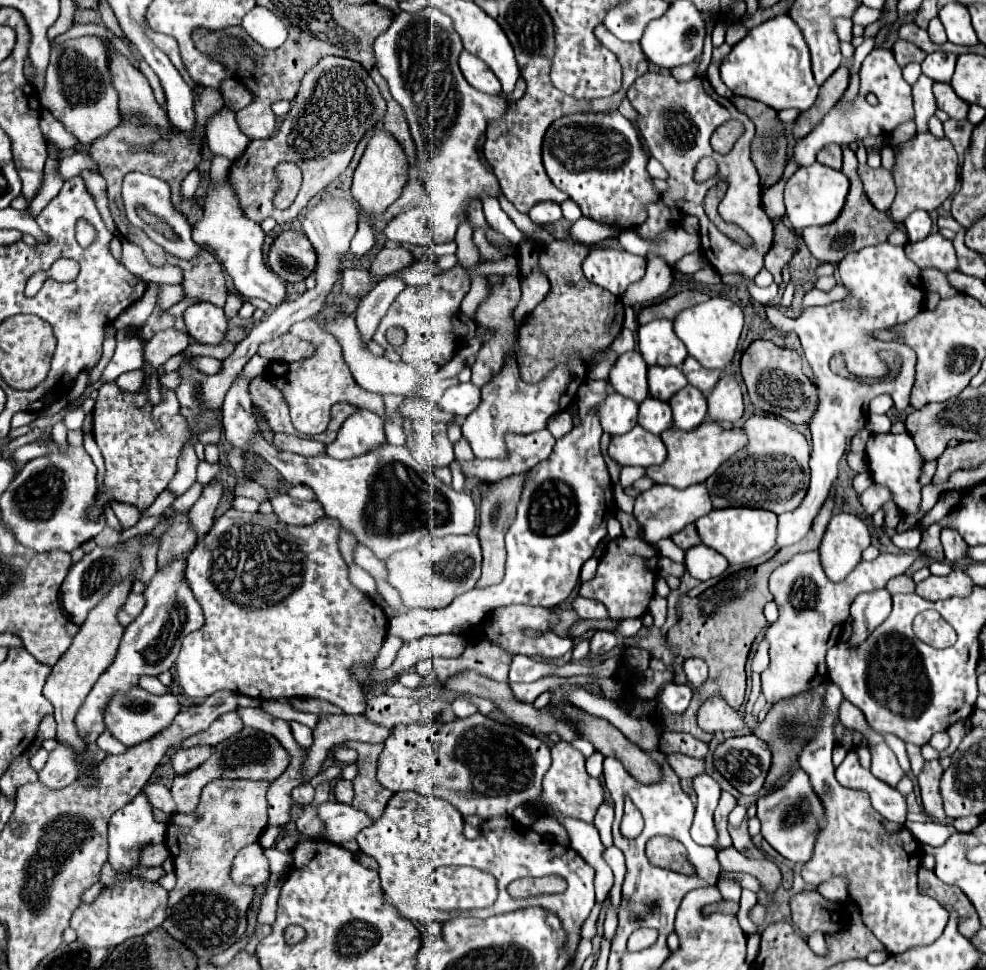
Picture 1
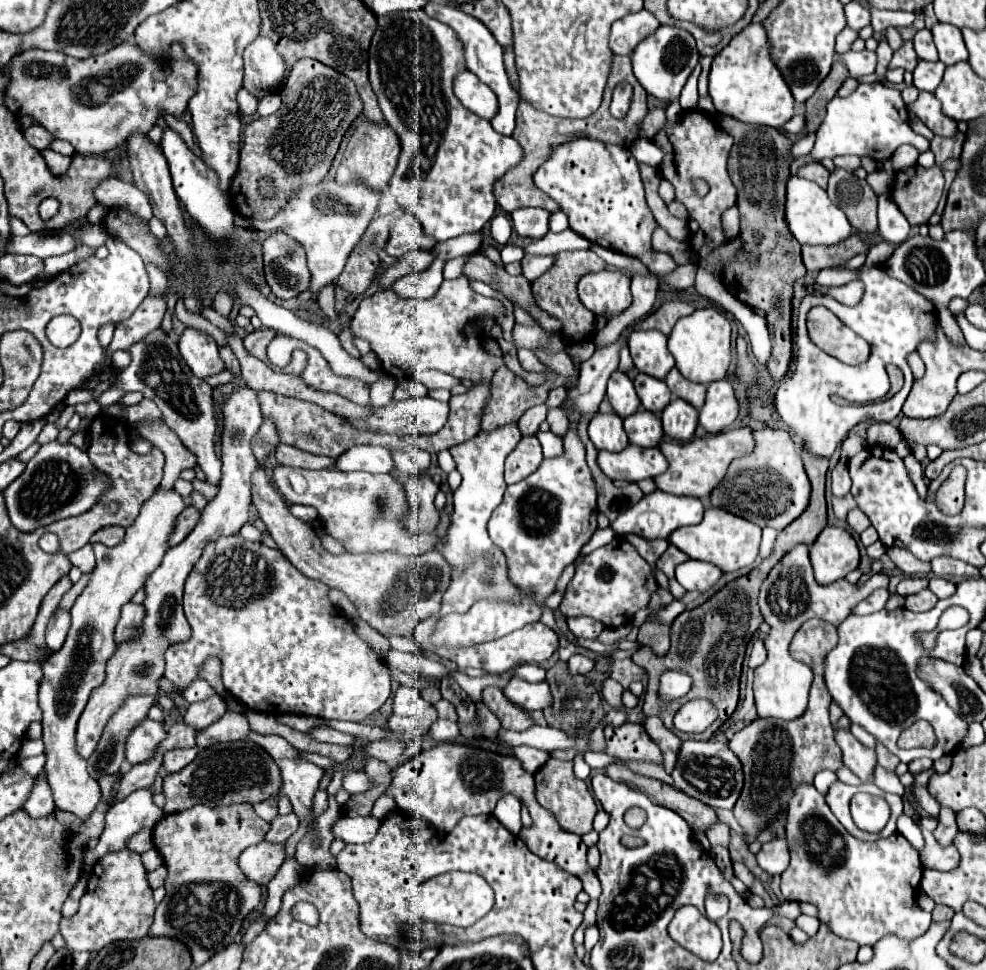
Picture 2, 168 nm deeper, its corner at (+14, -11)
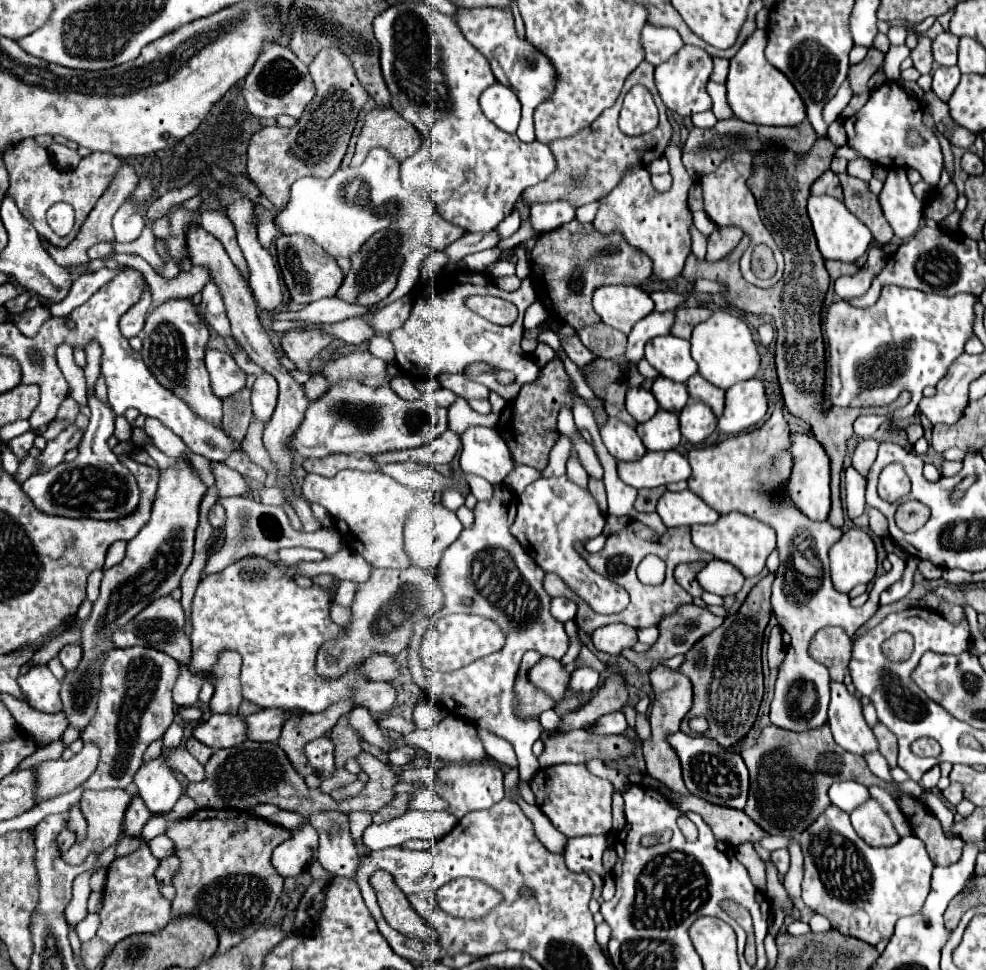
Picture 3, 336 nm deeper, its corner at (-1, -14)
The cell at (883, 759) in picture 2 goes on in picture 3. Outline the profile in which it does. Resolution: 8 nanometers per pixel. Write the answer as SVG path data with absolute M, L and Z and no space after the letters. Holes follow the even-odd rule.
M880 721L872 727L876 739L878 739L878 751L886 757L890 767L896 767L896 755L898 755L898 745L896 745L896 735L892 731L888 731L888 727L884 727Z

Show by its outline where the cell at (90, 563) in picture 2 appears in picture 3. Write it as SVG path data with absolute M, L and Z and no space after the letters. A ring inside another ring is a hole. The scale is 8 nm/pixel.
M94 571L88 577L88 601L96 603L98 595L100 595L100 579L102 579L102 571Z

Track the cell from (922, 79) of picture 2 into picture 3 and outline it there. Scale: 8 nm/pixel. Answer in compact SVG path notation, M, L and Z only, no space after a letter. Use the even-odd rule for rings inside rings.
M938 67L932 75L932 91L946 103L952 97L958 81L960 81L958 67Z

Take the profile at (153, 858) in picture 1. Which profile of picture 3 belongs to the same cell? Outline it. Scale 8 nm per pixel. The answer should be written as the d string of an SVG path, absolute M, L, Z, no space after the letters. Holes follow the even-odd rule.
M148 843L138 847L134 853L114 859L108 867L108 881L104 889L104 907L100 911L100 927L98 937L110 943L112 947L134 935L134 933L156 933L170 923L170 901L166 901L158 891L158 881L154 871L158 867L158 859L152 855Z

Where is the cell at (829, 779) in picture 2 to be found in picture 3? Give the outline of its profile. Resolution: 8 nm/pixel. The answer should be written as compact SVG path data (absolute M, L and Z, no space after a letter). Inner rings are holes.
M840 781L830 787L830 801L844 813L852 813L856 807L866 803L870 799L868 787L856 783L856 781Z

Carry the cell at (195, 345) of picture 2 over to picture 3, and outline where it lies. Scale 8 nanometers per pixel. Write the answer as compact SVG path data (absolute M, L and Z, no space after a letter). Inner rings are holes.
M208 349L206 351L206 369L210 373L212 391L216 397L226 399L240 389L244 389L246 373L236 365L236 361L222 351Z

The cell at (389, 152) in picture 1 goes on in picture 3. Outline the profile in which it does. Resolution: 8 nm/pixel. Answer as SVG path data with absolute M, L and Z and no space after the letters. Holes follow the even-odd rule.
M374 107L366 113L362 131L356 141L356 153L352 165L358 167L372 147L388 147L394 155L404 161L414 155L422 145L422 137L414 125L410 125L402 115L392 107Z

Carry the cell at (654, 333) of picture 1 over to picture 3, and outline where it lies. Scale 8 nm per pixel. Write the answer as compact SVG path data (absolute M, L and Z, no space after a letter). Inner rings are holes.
M662 335L646 343L646 361L664 377L686 381L696 373L696 363L690 357L690 341Z

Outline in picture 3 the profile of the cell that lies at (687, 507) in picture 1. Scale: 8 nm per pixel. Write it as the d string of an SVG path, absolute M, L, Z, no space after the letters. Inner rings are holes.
M690 489L686 491L666 491L658 501L658 515L666 527L696 525L696 523L716 523L720 517L704 499L700 499Z

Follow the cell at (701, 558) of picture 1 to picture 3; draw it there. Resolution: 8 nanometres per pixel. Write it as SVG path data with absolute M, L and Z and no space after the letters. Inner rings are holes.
M712 559L698 573L698 583L710 593L726 597L726 595L736 595L742 589L744 575L732 563Z

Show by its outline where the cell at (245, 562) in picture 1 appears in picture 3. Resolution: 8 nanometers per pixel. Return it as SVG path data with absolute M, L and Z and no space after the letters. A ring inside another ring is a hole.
M242 559L232 567L226 567L220 575L208 575L200 581L196 595L192 599L192 671L202 673L210 671L212 663L216 663L216 655L224 649L238 651L244 659L242 663L242 697L258 707L280 707L284 711L302 709L306 713L320 713L340 699L354 697L356 705L366 707L372 713L388 713L396 705L396 691L390 683L370 683L362 677L362 665L336 679L320 679L316 675L314 663L320 645L328 639L334 639L342 633L330 619L332 597L328 589L312 585L310 589L302 589L294 579L288 579L272 561L268 559Z

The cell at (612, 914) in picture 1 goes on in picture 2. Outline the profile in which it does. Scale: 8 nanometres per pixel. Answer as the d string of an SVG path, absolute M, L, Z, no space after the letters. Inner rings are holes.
M587 872L581 876L581 882L583 882L583 890L589 894L591 900L599 900L601 896L601 882L599 878L593 874L593 872Z

